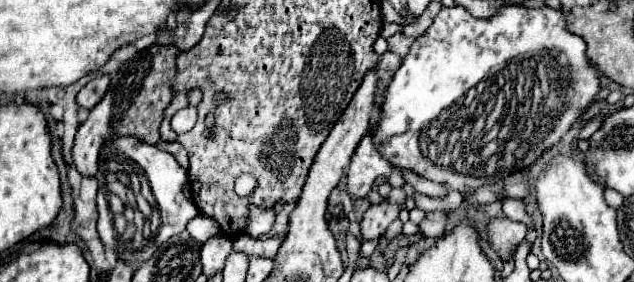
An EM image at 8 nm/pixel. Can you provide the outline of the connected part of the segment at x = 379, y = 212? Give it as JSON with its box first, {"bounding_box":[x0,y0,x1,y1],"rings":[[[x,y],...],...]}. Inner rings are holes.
{"bounding_box":[360,188,406,240],"rings":[[[392,188],[390,196],[386,196],[380,204],[370,206],[370,208],[364,212],[364,218],[362,218],[362,222],[360,222],[364,240],[372,240],[372,238],[384,234],[386,228],[388,228],[388,224],[398,218],[400,206],[402,206],[404,202],[406,202],[406,192],[404,192],[404,188]]]}

